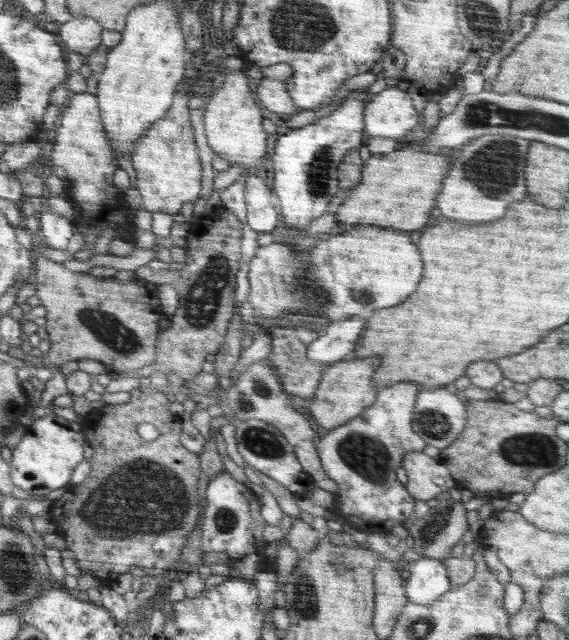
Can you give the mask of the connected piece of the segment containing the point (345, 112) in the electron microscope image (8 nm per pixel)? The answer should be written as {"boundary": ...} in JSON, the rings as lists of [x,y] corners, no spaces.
{"boundary":[[[368,88],[353,90],[346,101],[326,117],[310,116],[304,128],[292,130],[280,136],[276,152],[271,160],[271,181],[279,197],[283,213],[282,227],[307,228],[316,218],[327,213],[330,198],[338,192],[339,180],[336,180],[336,168],[353,149],[362,145],[362,132],[366,130],[365,110],[370,101],[366,101]]]}

